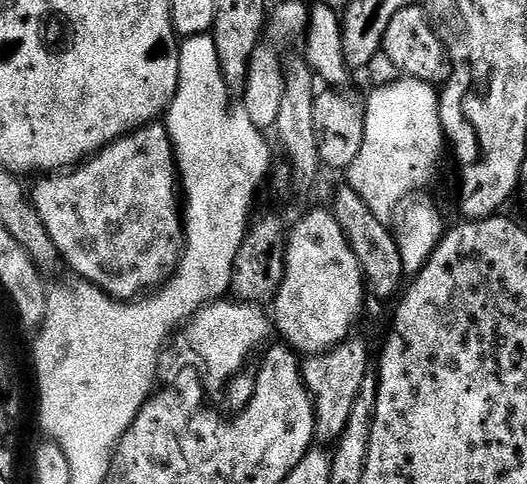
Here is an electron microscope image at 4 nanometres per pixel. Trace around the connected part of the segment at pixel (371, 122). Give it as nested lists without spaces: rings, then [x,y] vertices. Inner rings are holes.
[[[403,76],[403,77],[400,77],[398,80],[400,82],[391,82],[388,84],[388,86],[377,87],[376,90],[373,91],[372,94],[368,96],[367,102],[365,101],[365,113],[363,115],[363,119],[365,120],[365,140],[361,144],[361,152],[357,152],[357,160],[353,160],[353,164],[347,167],[345,171],[345,177],[347,177],[345,178],[346,185],[351,186],[353,188],[353,192],[357,192],[357,196],[361,196],[361,200],[365,200],[365,204],[369,204],[369,212],[373,212],[373,216],[377,216],[377,220],[381,220],[382,222],[385,222],[385,223],[390,223],[392,221],[391,217],[393,217],[395,213],[396,213],[395,214],[395,217],[396,217],[396,215],[400,213],[401,207],[404,205],[404,203],[406,203],[408,199],[410,199],[412,196],[415,196],[415,195],[410,196],[410,194],[415,194],[418,192],[418,190],[425,189],[426,186],[429,185],[430,182],[434,180],[435,173],[437,173],[439,170],[439,156],[443,152],[443,142],[445,146],[445,127],[443,124],[443,115],[439,109],[439,99],[441,97],[440,91],[436,89],[436,87],[428,84],[428,82],[422,82],[421,80],[417,80],[416,78],[409,78],[409,77]]]

